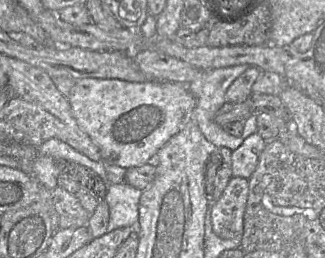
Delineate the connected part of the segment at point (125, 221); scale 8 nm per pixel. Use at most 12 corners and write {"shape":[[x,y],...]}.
{"shape":[[110,184],[107,232],[133,227],[139,234],[142,190]]}

